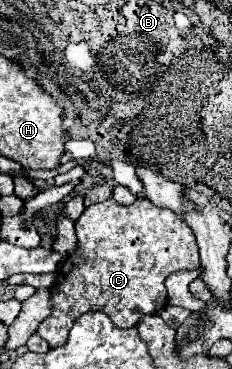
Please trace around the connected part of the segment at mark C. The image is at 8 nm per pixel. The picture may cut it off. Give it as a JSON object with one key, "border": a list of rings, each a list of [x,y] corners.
{"border":[[[113,198],[85,208],[81,218],[75,222],[77,232],[77,250],[65,258],[65,264],[57,270],[59,292],[53,290],[53,314],[45,318],[37,334],[49,342],[51,348],[59,348],[67,342],[69,330],[81,312],[101,310],[105,312],[115,326],[133,328],[141,316],[159,312],[167,306],[165,278],[177,270],[199,268],[199,248],[195,236],[187,224],[173,214],[169,208],[159,208],[147,198],[137,198],[131,206],[121,206]]]}

